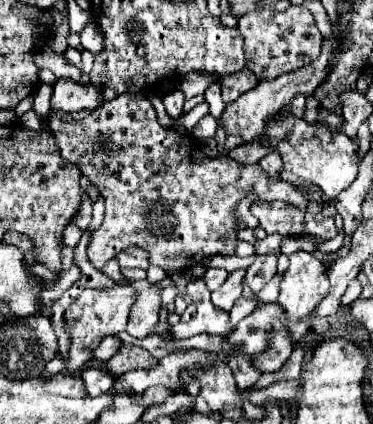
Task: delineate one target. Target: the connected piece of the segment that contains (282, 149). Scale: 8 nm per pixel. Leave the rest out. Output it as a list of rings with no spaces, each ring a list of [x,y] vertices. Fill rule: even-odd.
[[[277,114],[271,118],[263,138],[261,138],[261,144],[267,142],[267,148],[271,152],[277,152],[283,160],[283,168],[281,168],[281,180],[287,180],[295,186],[307,186],[307,182],[311,184],[317,184],[323,192],[323,204],[327,204],[329,200],[333,200],[341,190],[345,190],[355,174],[357,174],[357,162],[355,162],[355,154],[357,154],[357,146],[355,142],[345,134],[345,132],[331,132],[329,128],[325,126],[319,126],[319,124],[307,124],[303,118],[295,118],[293,114]]]

